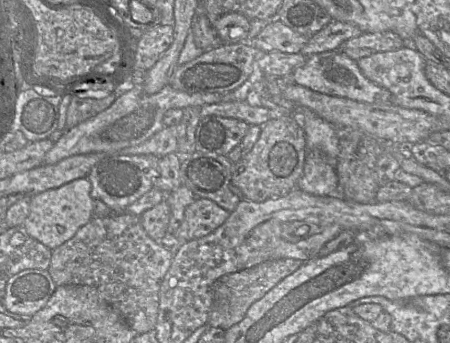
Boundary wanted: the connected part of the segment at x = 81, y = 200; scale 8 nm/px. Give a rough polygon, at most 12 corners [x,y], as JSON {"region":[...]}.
{"region":[[83,177],[32,196],[22,224],[51,250],[94,217]]}

